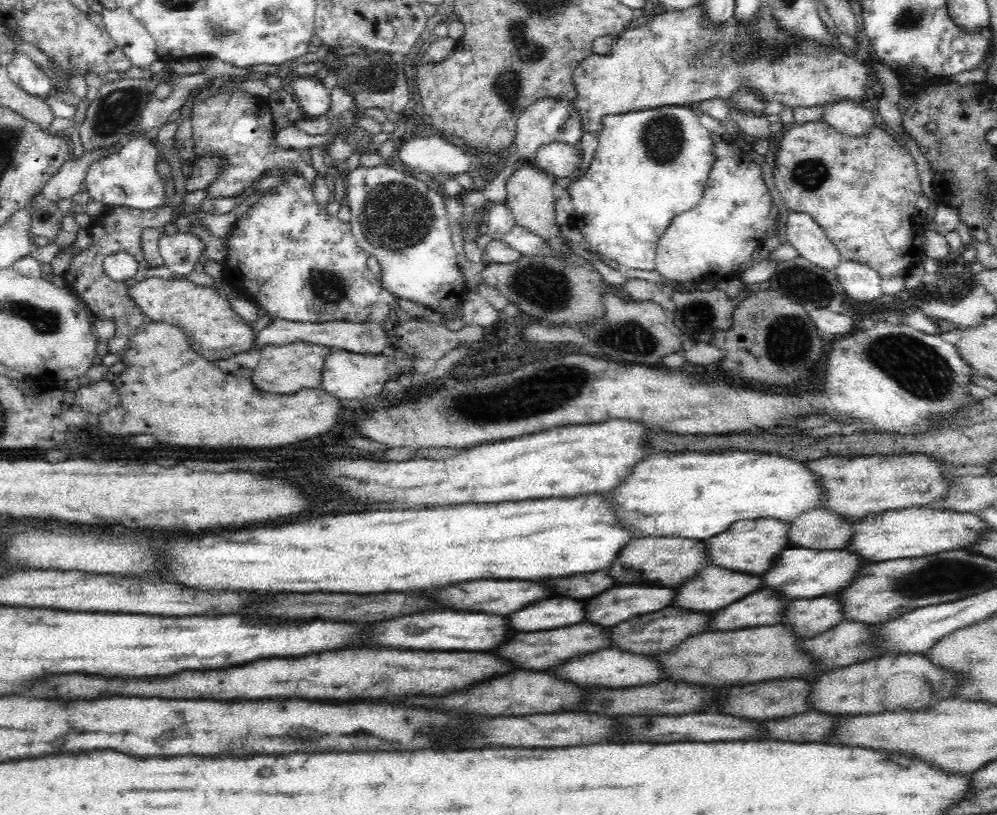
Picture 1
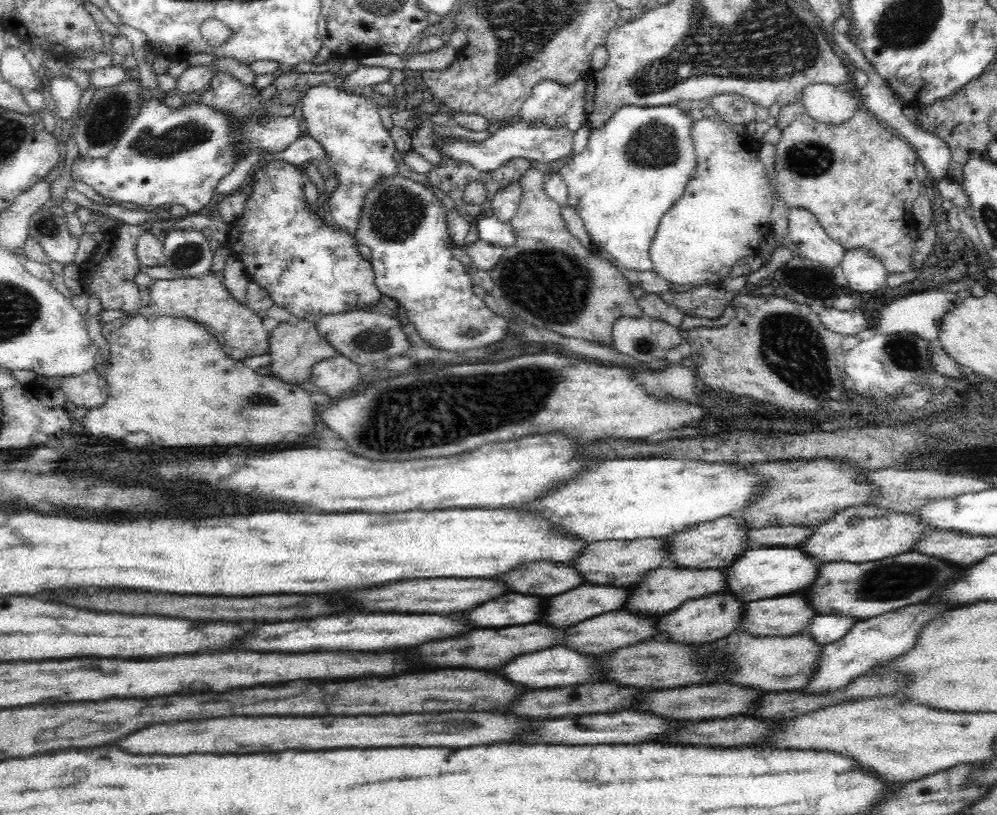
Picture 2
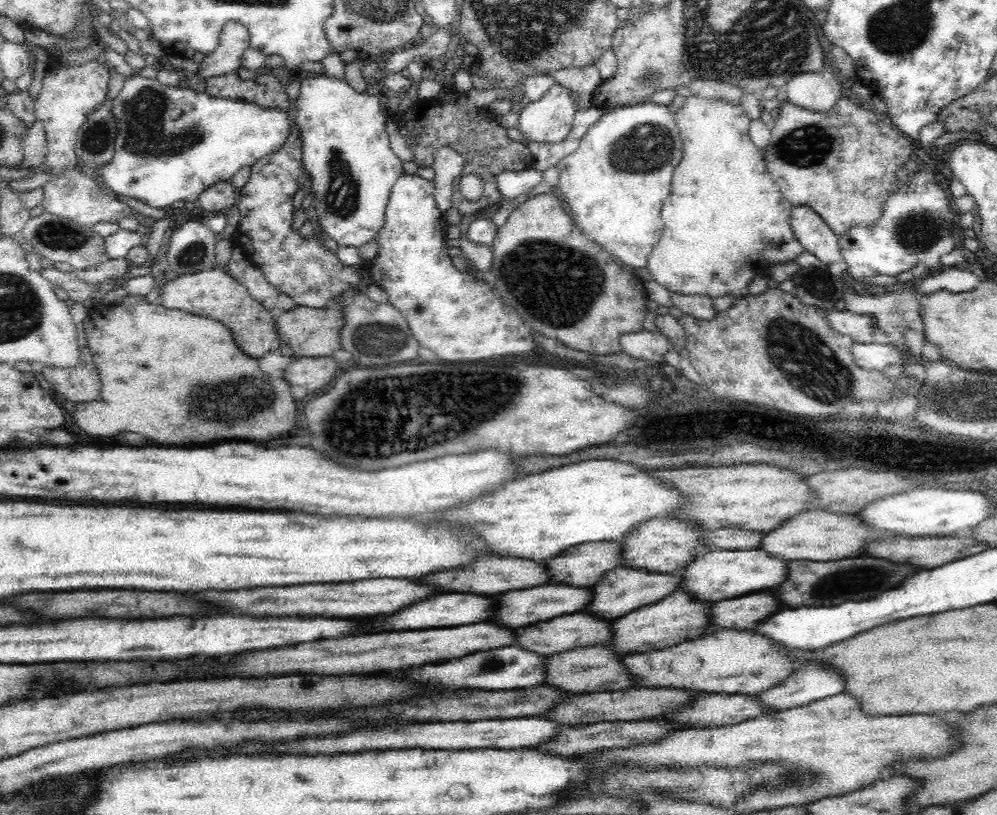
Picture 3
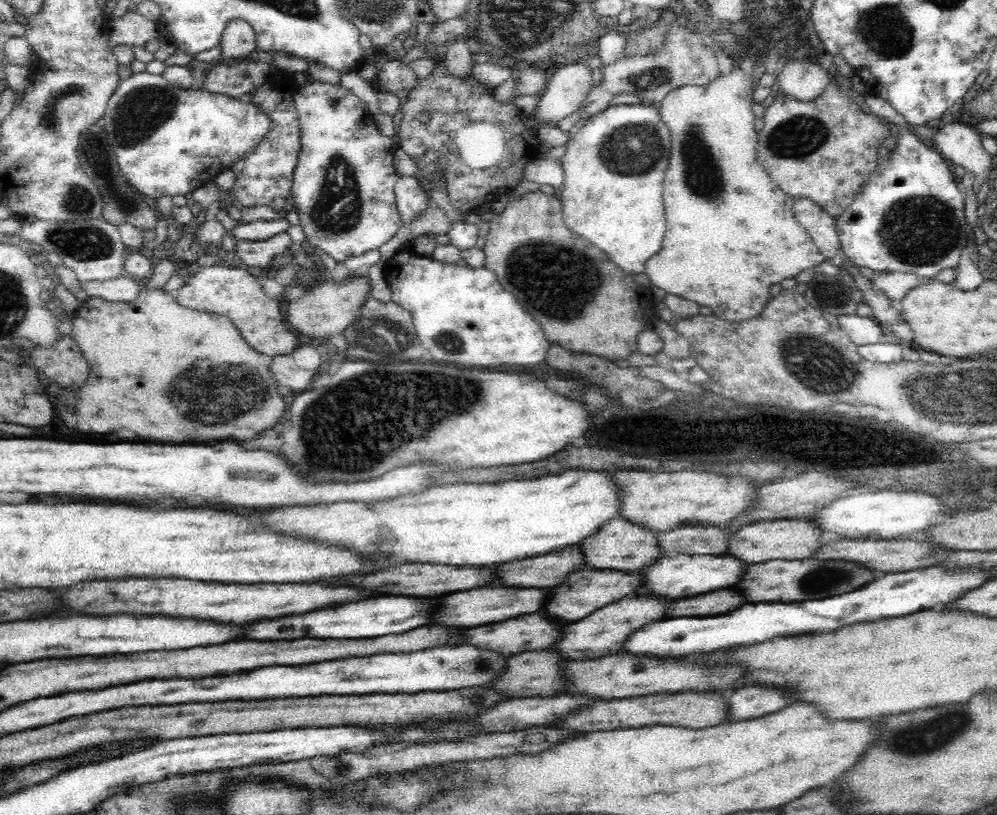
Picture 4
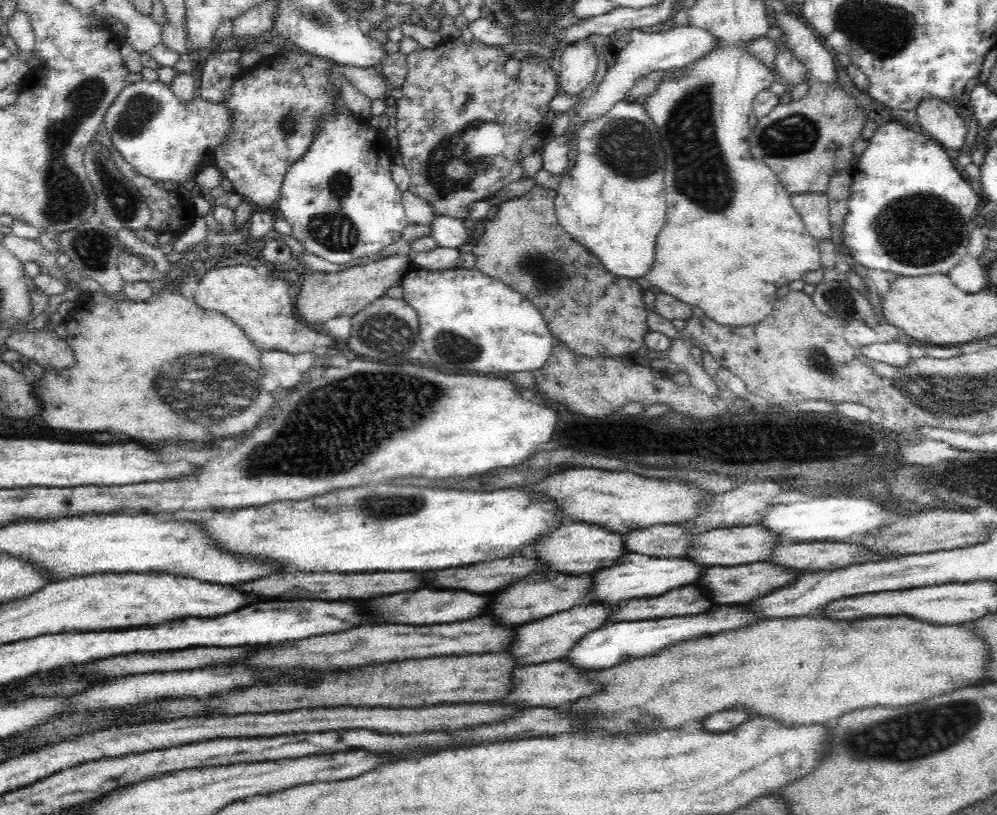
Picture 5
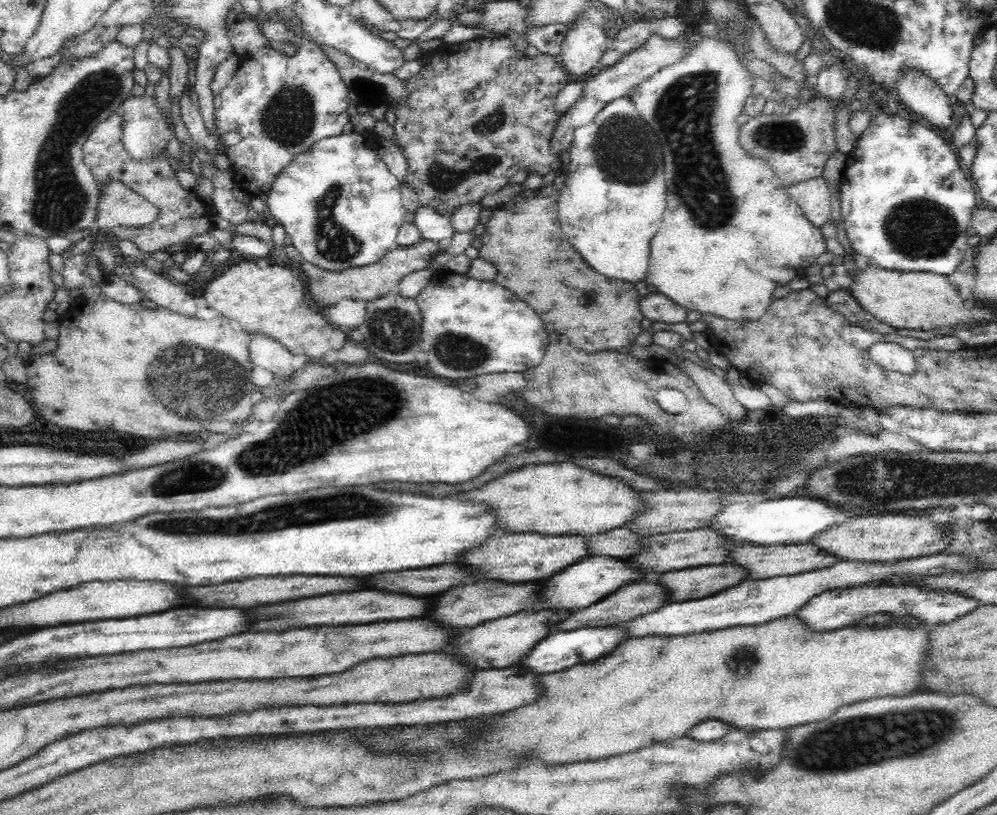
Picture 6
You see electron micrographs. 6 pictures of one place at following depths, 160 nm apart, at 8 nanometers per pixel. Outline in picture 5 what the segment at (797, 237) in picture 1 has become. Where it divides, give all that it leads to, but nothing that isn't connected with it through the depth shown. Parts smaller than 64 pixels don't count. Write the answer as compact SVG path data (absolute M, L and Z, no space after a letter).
M815 191L791 193L791 195L791 203L812 238L815 238L818 242L830 239L831 215L829 196Z

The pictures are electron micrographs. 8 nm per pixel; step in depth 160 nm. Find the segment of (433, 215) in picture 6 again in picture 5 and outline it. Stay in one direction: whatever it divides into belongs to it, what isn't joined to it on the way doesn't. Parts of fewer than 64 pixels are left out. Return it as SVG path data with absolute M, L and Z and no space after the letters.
M437 216L431 225L431 237L442 248L458 249L468 245L468 229L463 219Z

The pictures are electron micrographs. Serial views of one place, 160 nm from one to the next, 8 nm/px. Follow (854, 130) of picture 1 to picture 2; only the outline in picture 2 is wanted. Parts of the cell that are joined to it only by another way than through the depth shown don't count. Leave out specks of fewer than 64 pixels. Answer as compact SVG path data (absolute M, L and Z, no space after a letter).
M812 84L802 92L802 104L808 115L817 122L830 123L832 126L840 126L853 118L854 112L862 110L863 106L855 93L848 91L848 86L832 86L829 84Z

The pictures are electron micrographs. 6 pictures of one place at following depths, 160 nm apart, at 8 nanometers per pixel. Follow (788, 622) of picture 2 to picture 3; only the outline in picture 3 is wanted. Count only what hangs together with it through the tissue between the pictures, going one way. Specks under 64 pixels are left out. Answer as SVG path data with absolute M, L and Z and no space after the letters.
M768 592L712 603L709 616L712 616L712 623L718 628L749 631L782 607L773 594Z

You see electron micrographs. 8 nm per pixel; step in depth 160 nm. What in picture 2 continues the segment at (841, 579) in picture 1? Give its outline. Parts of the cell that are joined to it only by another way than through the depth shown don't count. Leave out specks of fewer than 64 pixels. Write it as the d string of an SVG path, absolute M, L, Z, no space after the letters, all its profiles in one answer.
M758 547L742 552L729 567L721 568L726 581L726 593L742 603L752 603L790 595L800 595L813 586L817 578L816 559L801 553L799 548Z

